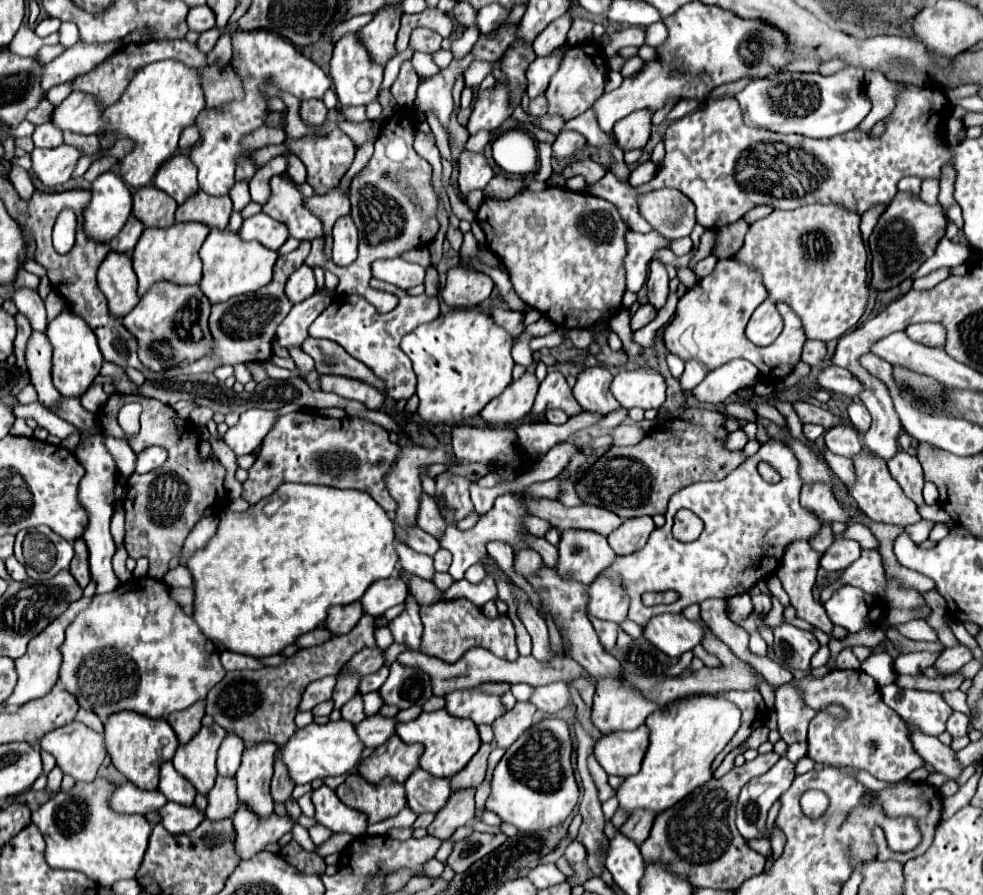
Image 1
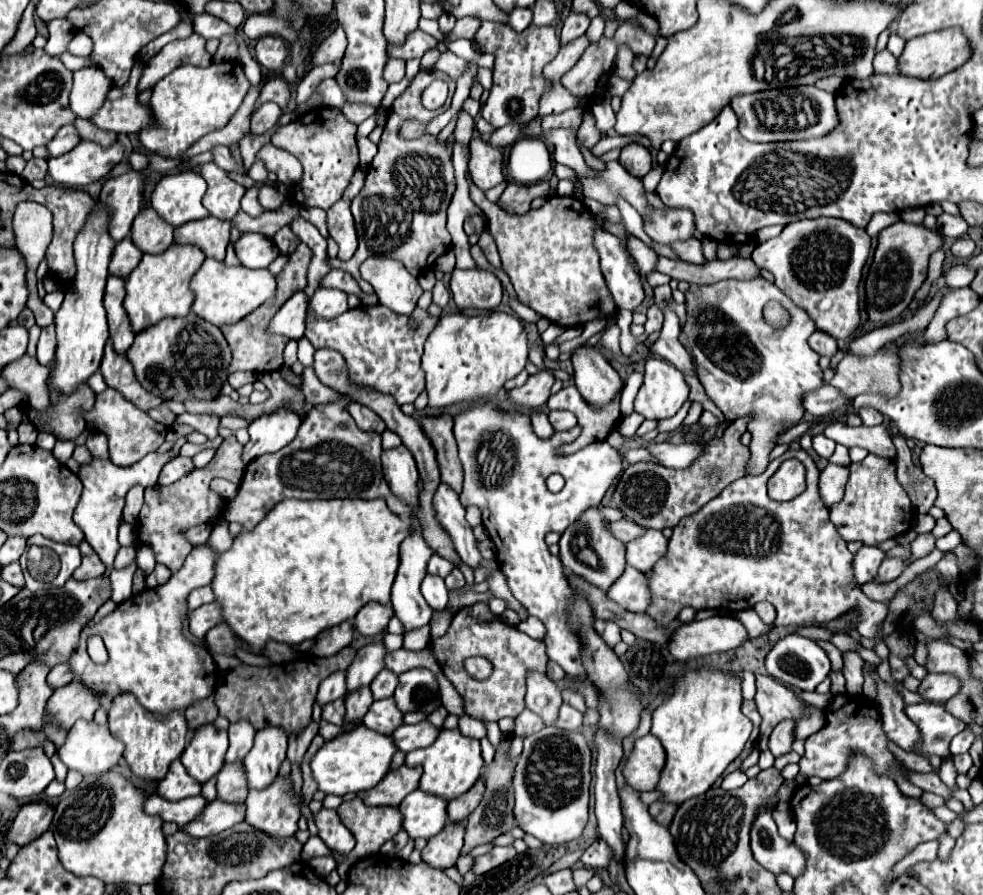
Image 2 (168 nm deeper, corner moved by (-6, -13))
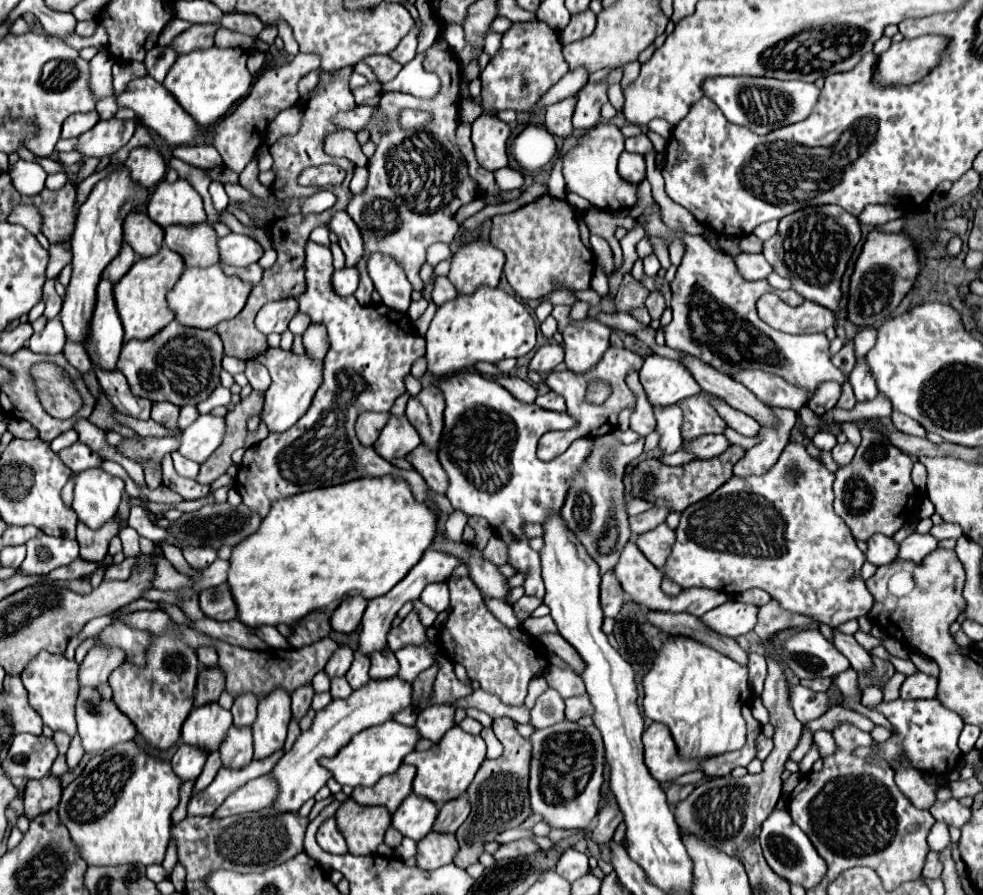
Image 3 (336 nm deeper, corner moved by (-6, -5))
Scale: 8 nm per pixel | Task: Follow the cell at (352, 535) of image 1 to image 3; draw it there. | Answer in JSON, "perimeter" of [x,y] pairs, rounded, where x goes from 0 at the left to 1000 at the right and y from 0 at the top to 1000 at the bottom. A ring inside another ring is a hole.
{"perimeter":[[[401,533],[362,535],[342,544],[311,549],[297,558],[285,558],[267,580],[262,593],[236,613],[232,654],[242,678],[242,692],[256,703],[285,696],[297,701],[317,683],[338,685],[360,663],[372,669],[393,665],[427,627],[444,591],[444,575],[419,555],[413,537]]]}

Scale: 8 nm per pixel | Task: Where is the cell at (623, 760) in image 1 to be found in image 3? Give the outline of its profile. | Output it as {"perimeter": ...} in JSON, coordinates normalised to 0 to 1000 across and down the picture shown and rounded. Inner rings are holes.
{"perimeter":[[[663,808],[655,817],[653,828],[655,828],[655,853],[661,866],[671,875],[684,873],[710,857],[708,850],[700,850],[690,844],[686,826],[680,812],[673,808]]]}

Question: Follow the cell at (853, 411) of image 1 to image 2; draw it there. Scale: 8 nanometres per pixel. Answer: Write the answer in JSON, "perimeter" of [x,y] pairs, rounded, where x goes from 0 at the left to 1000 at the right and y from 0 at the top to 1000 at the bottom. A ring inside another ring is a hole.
{"perimeter":[[[877,455],[877,457],[873,459],[873,464],[877,466],[879,475],[883,475],[883,477],[887,477],[887,475],[895,475],[895,473],[899,470],[899,464],[897,464],[895,459],[891,459],[889,455]]]}

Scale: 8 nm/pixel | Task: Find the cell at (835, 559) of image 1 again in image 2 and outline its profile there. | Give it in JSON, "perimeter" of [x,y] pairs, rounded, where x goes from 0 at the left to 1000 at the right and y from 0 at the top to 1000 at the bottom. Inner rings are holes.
{"perimeter":[[[881,609],[869,620],[869,642],[875,654],[891,647],[893,634],[899,627],[899,622],[901,622],[901,618],[897,613],[881,611]]]}

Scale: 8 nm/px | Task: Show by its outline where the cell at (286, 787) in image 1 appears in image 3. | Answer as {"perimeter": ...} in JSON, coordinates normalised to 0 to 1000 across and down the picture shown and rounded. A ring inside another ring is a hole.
{"perimeter":[[[309,765],[297,774],[297,803],[299,806],[305,806],[313,797],[317,788],[317,779],[319,779],[317,765]]]}

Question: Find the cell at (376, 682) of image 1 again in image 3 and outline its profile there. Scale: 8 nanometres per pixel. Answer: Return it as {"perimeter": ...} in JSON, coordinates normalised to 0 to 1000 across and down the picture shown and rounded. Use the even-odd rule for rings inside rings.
{"perimeter":[[[395,723],[391,727],[385,727],[383,732],[378,732],[376,739],[378,739],[378,745],[376,745],[378,759],[397,759],[397,756],[405,754],[403,734]]]}

